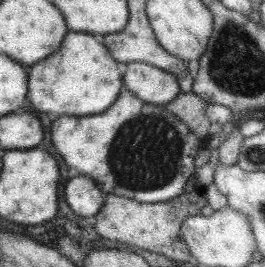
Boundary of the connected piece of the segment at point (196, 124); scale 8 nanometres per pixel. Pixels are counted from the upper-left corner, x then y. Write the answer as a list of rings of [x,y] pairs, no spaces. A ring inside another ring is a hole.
[[[190,91],[178,93],[170,103],[166,103],[162,107],[182,121],[195,137],[202,139],[208,133],[210,124],[204,116],[206,103],[207,101]]]

